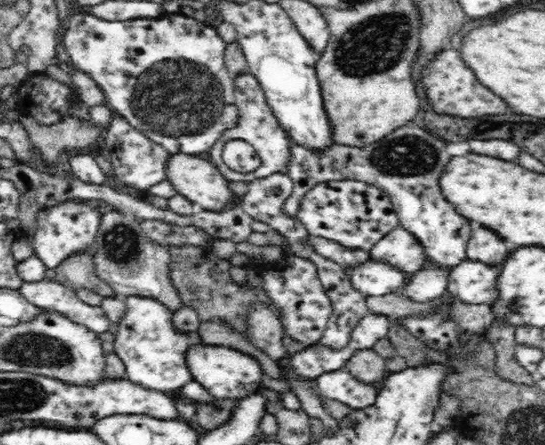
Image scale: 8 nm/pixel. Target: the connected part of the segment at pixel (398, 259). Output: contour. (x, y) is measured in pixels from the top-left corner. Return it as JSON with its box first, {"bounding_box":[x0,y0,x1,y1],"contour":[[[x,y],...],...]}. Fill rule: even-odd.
{"bounding_box":[369,226,426,274],"contour":[[[401,226],[378,240],[369,254],[372,260],[391,265],[407,274],[426,267],[423,249],[416,238]]]}

